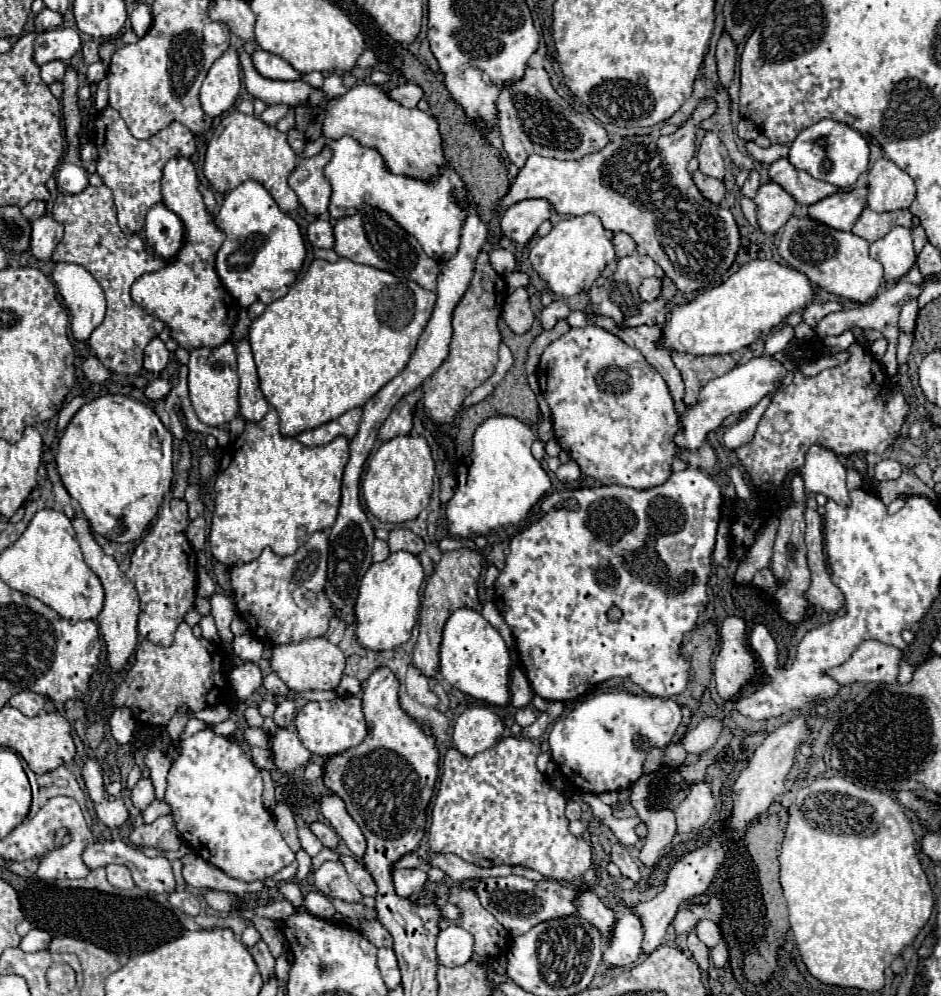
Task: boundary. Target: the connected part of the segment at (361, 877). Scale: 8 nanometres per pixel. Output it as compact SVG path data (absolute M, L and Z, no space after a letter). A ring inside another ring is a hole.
M341 857L349 875L351 875L351 881L355 883L357 889L363 893L363 895L375 895L377 893L377 885L371 877L371 873L361 865L357 863L353 857Z

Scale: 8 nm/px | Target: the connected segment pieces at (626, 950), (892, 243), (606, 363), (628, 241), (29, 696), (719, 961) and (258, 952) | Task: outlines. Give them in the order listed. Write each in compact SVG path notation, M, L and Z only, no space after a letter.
M617 905L617 923L611 935L611 945L605 947L603 959L605 965L613 967L631 967L631 963L639 961L641 957L641 939L643 927L637 915L627 905Z
M895 227L883 239L871 243L871 257L883 265L885 281L899 281L909 273L917 257L913 251L911 231L905 227Z
M597 325L569 329L541 355L537 379L551 409L555 439L585 475L599 479L603 485L625 485L641 491L669 479L673 473L671 463L677 455L673 437L681 431L679 417L667 383L657 369L645 361L641 351L629 347L617 335Z
M615 233L612 243L615 249L615 261L635 253L635 241L627 233Z
M21 691L21 693L17 693L17 695L11 697L9 705L17 707L27 717L33 717L33 715L37 715L37 713L43 711L45 697L39 695L39 693L33 693L33 691Z
M721 939L721 943L713 949L713 965L717 967L717 969L721 969L721 967L725 967L727 965L727 943Z
M257 941L253 947L251 947L251 955L259 967L259 973L263 979L269 979L273 977L273 971L275 971L275 959L273 955L269 953L269 947L265 941Z

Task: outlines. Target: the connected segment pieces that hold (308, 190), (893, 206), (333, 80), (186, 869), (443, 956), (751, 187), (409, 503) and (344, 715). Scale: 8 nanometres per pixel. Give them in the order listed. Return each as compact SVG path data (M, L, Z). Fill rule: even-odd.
M325 147L323 153L311 159L301 159L301 163L289 175L289 187L297 193L299 203L307 209L307 213L317 217L327 215L327 205L331 197L331 185L323 175L329 159L331 151Z
M881 157L869 171L869 209L877 213L907 209L915 199L913 179L893 161Z
M341 75L325 77L323 91L329 91L329 95L341 95L341 91L347 91L347 87L343 85L343 77Z
M189 853L183 861L183 877L191 887L197 889L223 889L235 895L245 895L245 893L257 893L265 887L263 881L237 881L225 875L221 869L211 865L209 861L201 859L197 853Z
M449 925L437 935L437 961L445 967L465 965L473 955L473 935L459 925Z
M753 169L751 173L749 173L749 177L747 177L747 181L745 181L745 185L741 187L741 193L743 195L747 195L747 197L755 197L755 193L757 193L757 189L759 189L759 173Z
M415 433L395 437L383 443L369 459L363 477L363 499L367 509L383 523L405 523L415 519L421 509L427 509L435 477L435 463L427 441Z
M343 695L343 697L335 697L333 701L323 701L323 703L307 703L297 713L295 725L297 725L301 743L313 755L319 755L319 757L331 757L351 747L357 747L367 735L367 723L361 711L361 697L357 695Z

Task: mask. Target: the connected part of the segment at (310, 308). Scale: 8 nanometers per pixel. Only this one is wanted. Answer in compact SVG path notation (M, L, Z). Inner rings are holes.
M315 259L309 265L309 269L303 273L303 277L293 283L289 293L277 301L273 301L271 305L267 305L263 315L259 315L257 321L251 321L251 325L249 325L249 343L251 343L253 355L255 355L255 363L257 363L261 391L263 391L267 403L273 405L279 413L283 437L295 437L301 431L309 431L313 427L319 427L327 421L337 419L339 415L343 415L345 411L349 411L353 407L363 407L383 385L387 385L395 375L399 375L405 369L405 365L409 363L409 359L417 347L417 341L419 341L419 337L421 337L421 333L423 333L431 313L433 313L435 301L437 301L437 295L433 291L427 291L413 281L399 279L393 273L387 273L387 271L381 271L381 269L375 269L369 265L359 265L359 263L353 263L349 259L339 259L337 263Z

